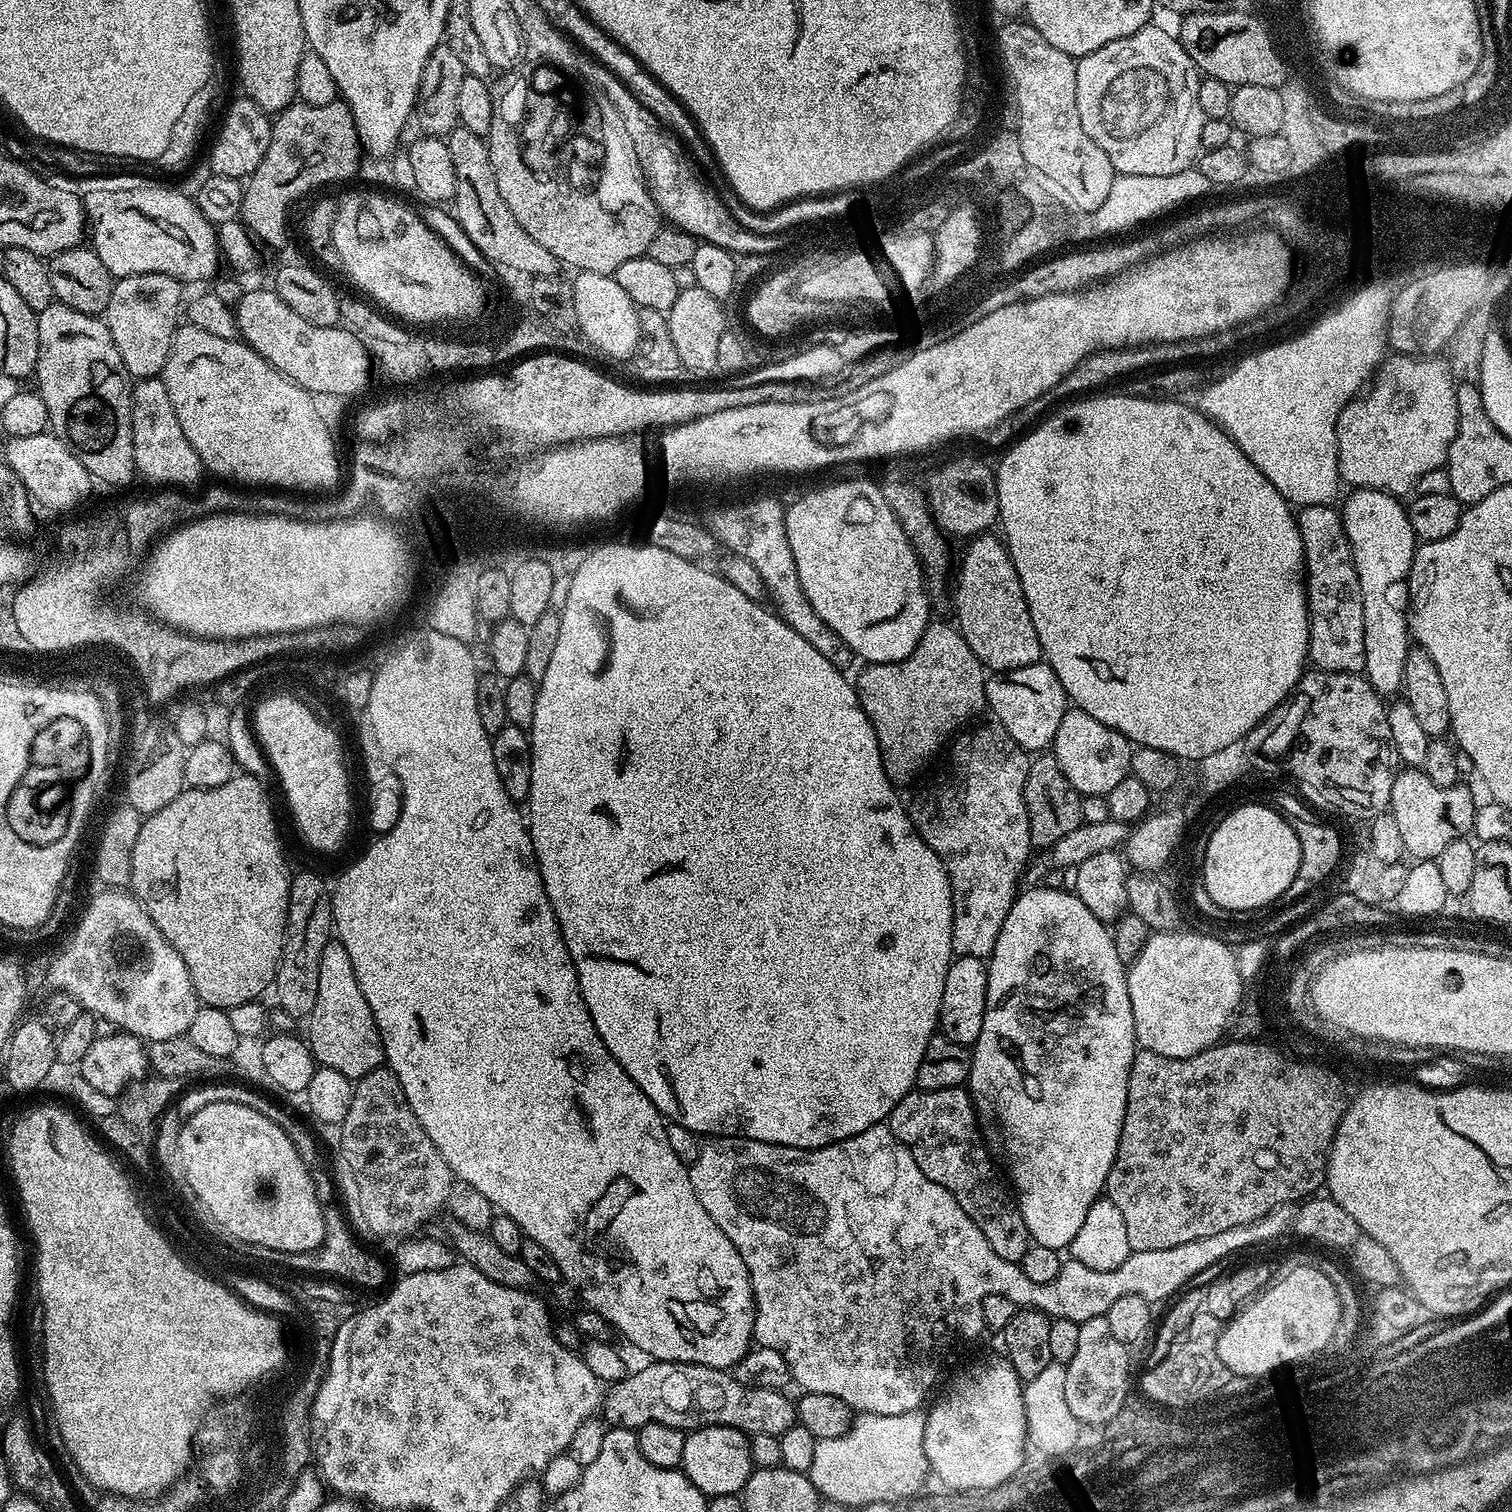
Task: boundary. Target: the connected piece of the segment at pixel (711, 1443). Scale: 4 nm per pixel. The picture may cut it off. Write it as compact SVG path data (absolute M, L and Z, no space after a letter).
M710 1426L689 1431L686 1446L682 1450L682 1471L705 1497L743 1493L744 1483L754 1471L748 1441L749 1437L745 1433L730 1426Z

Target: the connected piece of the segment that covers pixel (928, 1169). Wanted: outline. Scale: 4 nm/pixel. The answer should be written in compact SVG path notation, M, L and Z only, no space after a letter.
M967 1087L907 1092L902 1102L898 1102L898 1106L894 1106L894 1110L888 1115L886 1127L894 1134L894 1138L898 1138L898 1142L906 1146L906 1150L910 1150L910 1154L914 1154L914 1162L918 1162L922 1174L926 1174L930 1182L938 1182L938 1186L954 1194L954 1202L958 1202L958 1206L966 1210L970 1222L974 1222L974 1226L982 1230L982 1238L990 1242L994 1254L998 1254L998 1258L1006 1262L1019 1264L1030 1246L1026 1222L1022 1218L1020 1205L1016 1203L1009 1185L1005 1181L1005 1185L1000 1181L1000 1176L992 1165L993 1153L982 1135L976 1107L972 1104L972 1095L968 1093Z

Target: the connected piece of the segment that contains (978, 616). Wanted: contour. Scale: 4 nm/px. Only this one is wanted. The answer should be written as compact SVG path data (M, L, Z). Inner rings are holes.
M981 534L971 537L960 556L960 569L956 572L956 593L952 596L952 604L956 607L954 623L959 628L970 650L974 650L977 658L984 663L985 669L996 674L1010 670L1018 670L1022 666L1041 663L1042 653L1038 642L1038 630L1034 630L1034 622L1030 622L1030 610L1026 606L1026 594L1022 594L1022 582L1018 578L1018 570L1014 570L1014 562L1008 549L999 535Z

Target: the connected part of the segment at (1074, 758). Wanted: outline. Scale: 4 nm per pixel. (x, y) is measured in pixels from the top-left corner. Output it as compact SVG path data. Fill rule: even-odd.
M1069 707L1068 713L1058 725L1058 734L1054 734L1050 745L1050 754L1062 766L1062 774L1078 790L1081 797L1107 796L1122 778L1132 771L1132 754L1134 745L1118 730L1102 726L1098 718L1090 718L1081 708Z

